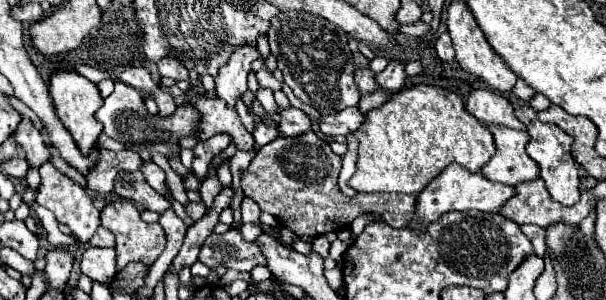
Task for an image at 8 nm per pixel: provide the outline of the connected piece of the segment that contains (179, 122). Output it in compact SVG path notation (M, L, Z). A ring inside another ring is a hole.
M116 80L114 92L104 100L102 108L96 112L96 118L104 124L104 134L122 142L128 150L134 150L134 152L148 150L148 152L162 152L162 154L168 154L170 144L178 152L180 150L178 140L182 136L194 136L196 134L194 122L198 122L198 114L194 114L194 108L190 104L176 108L176 112L170 118L150 116L146 106L142 106L142 92L120 80Z

